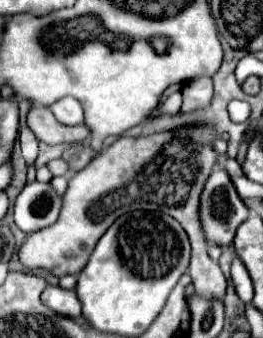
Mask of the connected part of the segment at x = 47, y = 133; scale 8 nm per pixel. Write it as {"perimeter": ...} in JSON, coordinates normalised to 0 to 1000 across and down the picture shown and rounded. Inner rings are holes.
{"perimeter":[[[125,317],[103,334],[103,376],[133,393],[133,405],[163,423],[300,423],[338,405],[331,376],[255,376],[209,352],[186,317]],[[232,411],[300,411],[300,417],[232,417]]]}

